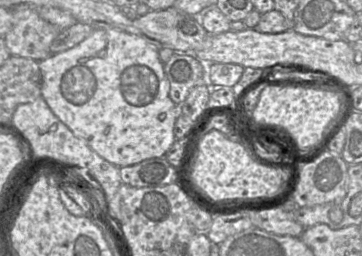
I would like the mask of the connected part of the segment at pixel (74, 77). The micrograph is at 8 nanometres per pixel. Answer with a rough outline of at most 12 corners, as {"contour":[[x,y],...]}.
{"contour":[[116,28],[38,61],[41,97],[118,166],[164,157],[159,50]]}

